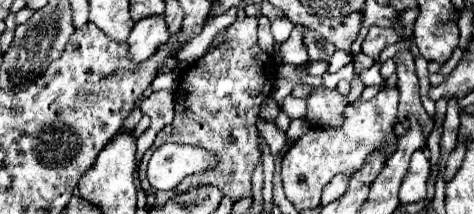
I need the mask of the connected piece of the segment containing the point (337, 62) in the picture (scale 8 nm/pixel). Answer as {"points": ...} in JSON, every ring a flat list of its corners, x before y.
{"points":[[336,50,332,60,330,60,330,68,328,72,338,72,342,66,346,64,352,64,354,62,354,54,352,52,342,52,342,50]]}

